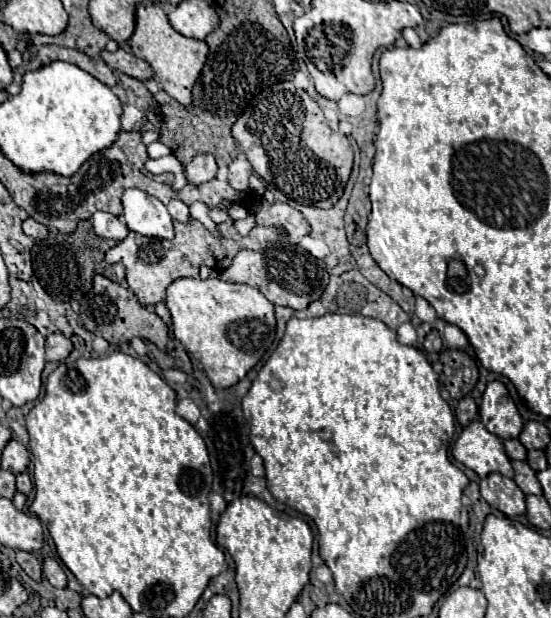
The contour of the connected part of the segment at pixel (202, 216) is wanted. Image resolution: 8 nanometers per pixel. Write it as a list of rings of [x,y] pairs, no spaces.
[[[192,203],[192,205],[190,205],[190,215],[192,215],[196,221],[200,221],[208,231],[212,231],[212,235],[220,235],[218,225],[208,217],[208,207],[206,207],[204,203]]]

